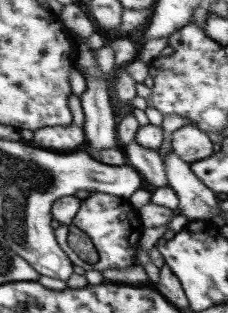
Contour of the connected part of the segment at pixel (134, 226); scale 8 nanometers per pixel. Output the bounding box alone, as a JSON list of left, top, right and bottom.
[54,191,143,270]

